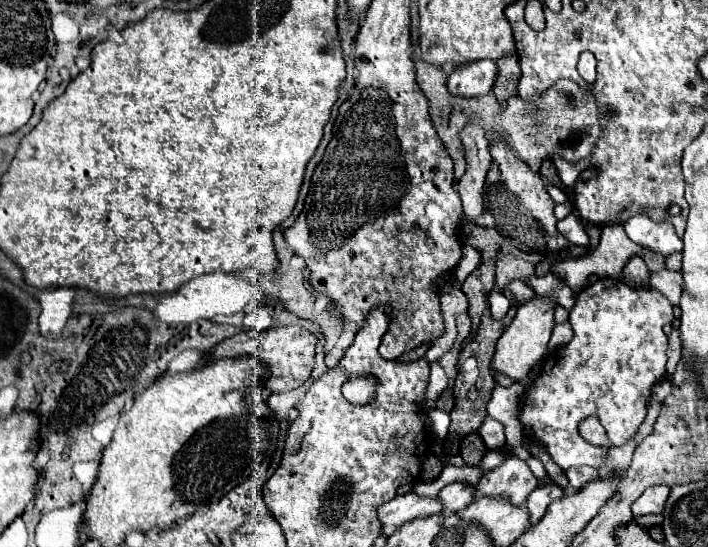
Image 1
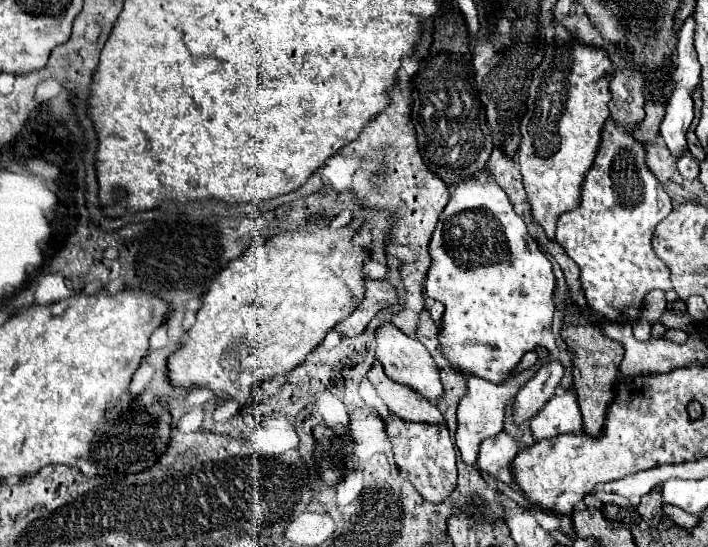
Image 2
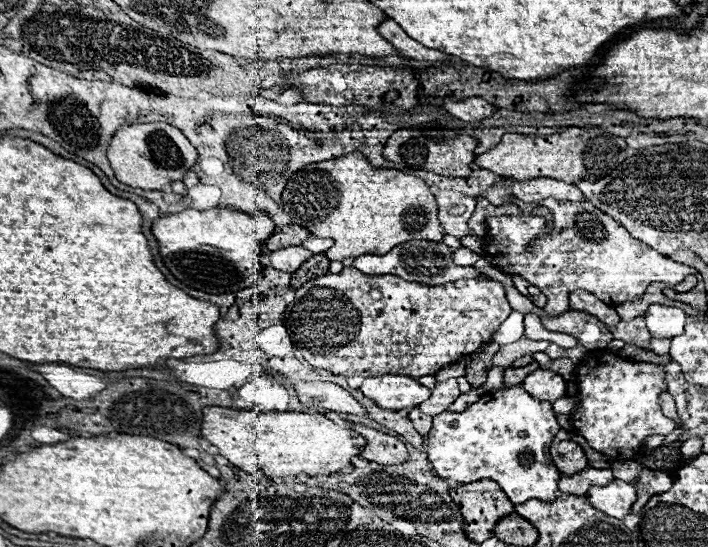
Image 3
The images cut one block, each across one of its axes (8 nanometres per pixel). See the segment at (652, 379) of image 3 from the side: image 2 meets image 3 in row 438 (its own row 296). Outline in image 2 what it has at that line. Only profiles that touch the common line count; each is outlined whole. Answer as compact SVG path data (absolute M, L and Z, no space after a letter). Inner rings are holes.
M606 120L602 126L602 146L598 146L594 164L586 172L580 192L578 208L564 212L556 224L556 242L566 250L566 254L580 266L582 286L586 292L588 306L598 310L604 318L616 322L630 322L626 310L634 308L636 312L642 306L644 296L650 290L670 290L670 270L652 250L652 234L660 220L672 210L672 200L658 182L658 178L646 168L646 148L632 138L626 124Z

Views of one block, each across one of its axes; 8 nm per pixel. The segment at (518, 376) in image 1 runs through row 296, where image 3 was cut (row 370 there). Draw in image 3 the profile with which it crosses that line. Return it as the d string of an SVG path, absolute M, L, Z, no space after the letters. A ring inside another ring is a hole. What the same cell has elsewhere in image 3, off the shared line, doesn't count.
M534 370L522 382L522 386L538 400L556 402L566 392L566 382L560 374L552 370Z

